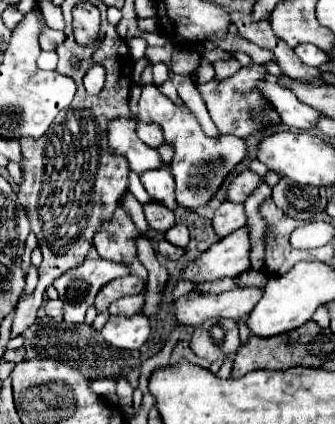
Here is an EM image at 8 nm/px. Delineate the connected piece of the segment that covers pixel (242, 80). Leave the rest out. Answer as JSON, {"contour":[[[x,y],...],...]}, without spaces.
{"contour":[[[250,65],[250,67],[242,67],[236,75],[224,79],[224,81],[210,81],[210,83],[198,83],[194,81],[196,89],[200,91],[206,109],[214,121],[214,125],[218,127],[218,131],[222,135],[236,135],[236,137],[248,137],[254,131],[260,131],[264,127],[268,127],[270,123],[278,123],[278,113],[274,113],[270,109],[270,105],[262,105],[262,99],[256,99],[254,93],[254,83],[258,79],[264,79],[266,69],[262,65]]]}

